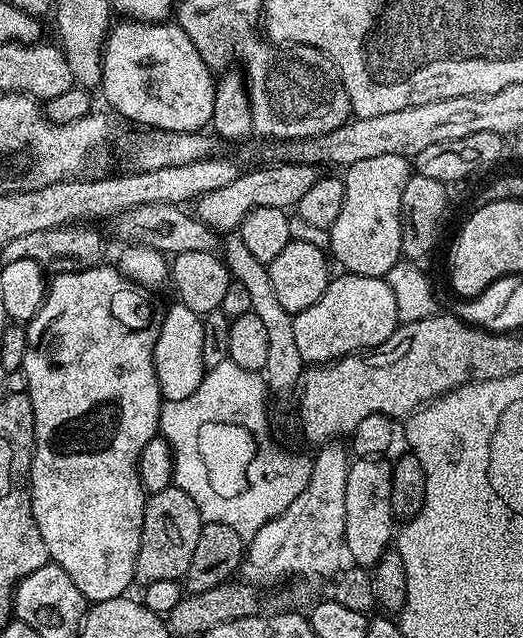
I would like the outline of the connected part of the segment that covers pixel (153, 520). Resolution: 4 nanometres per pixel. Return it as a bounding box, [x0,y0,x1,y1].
[135,484,202,584]

